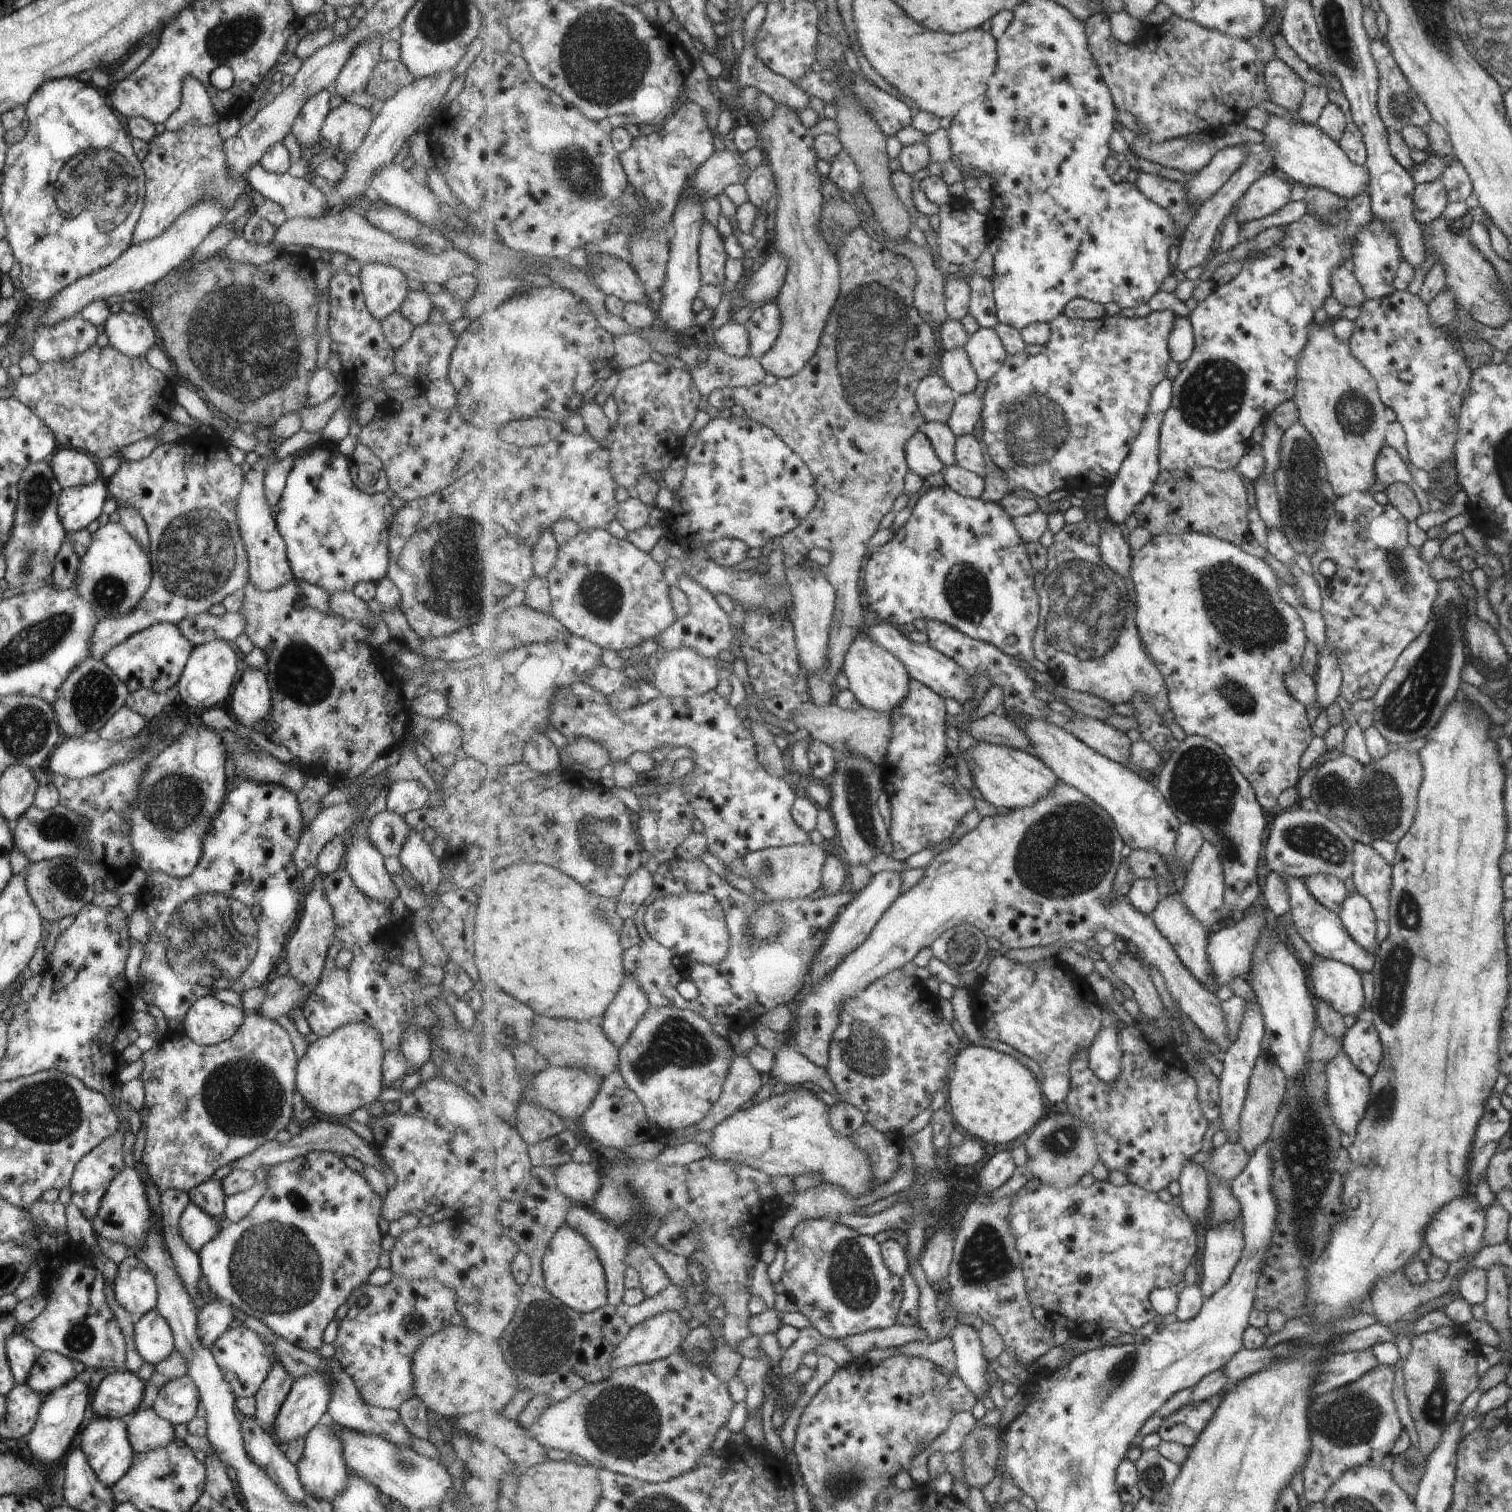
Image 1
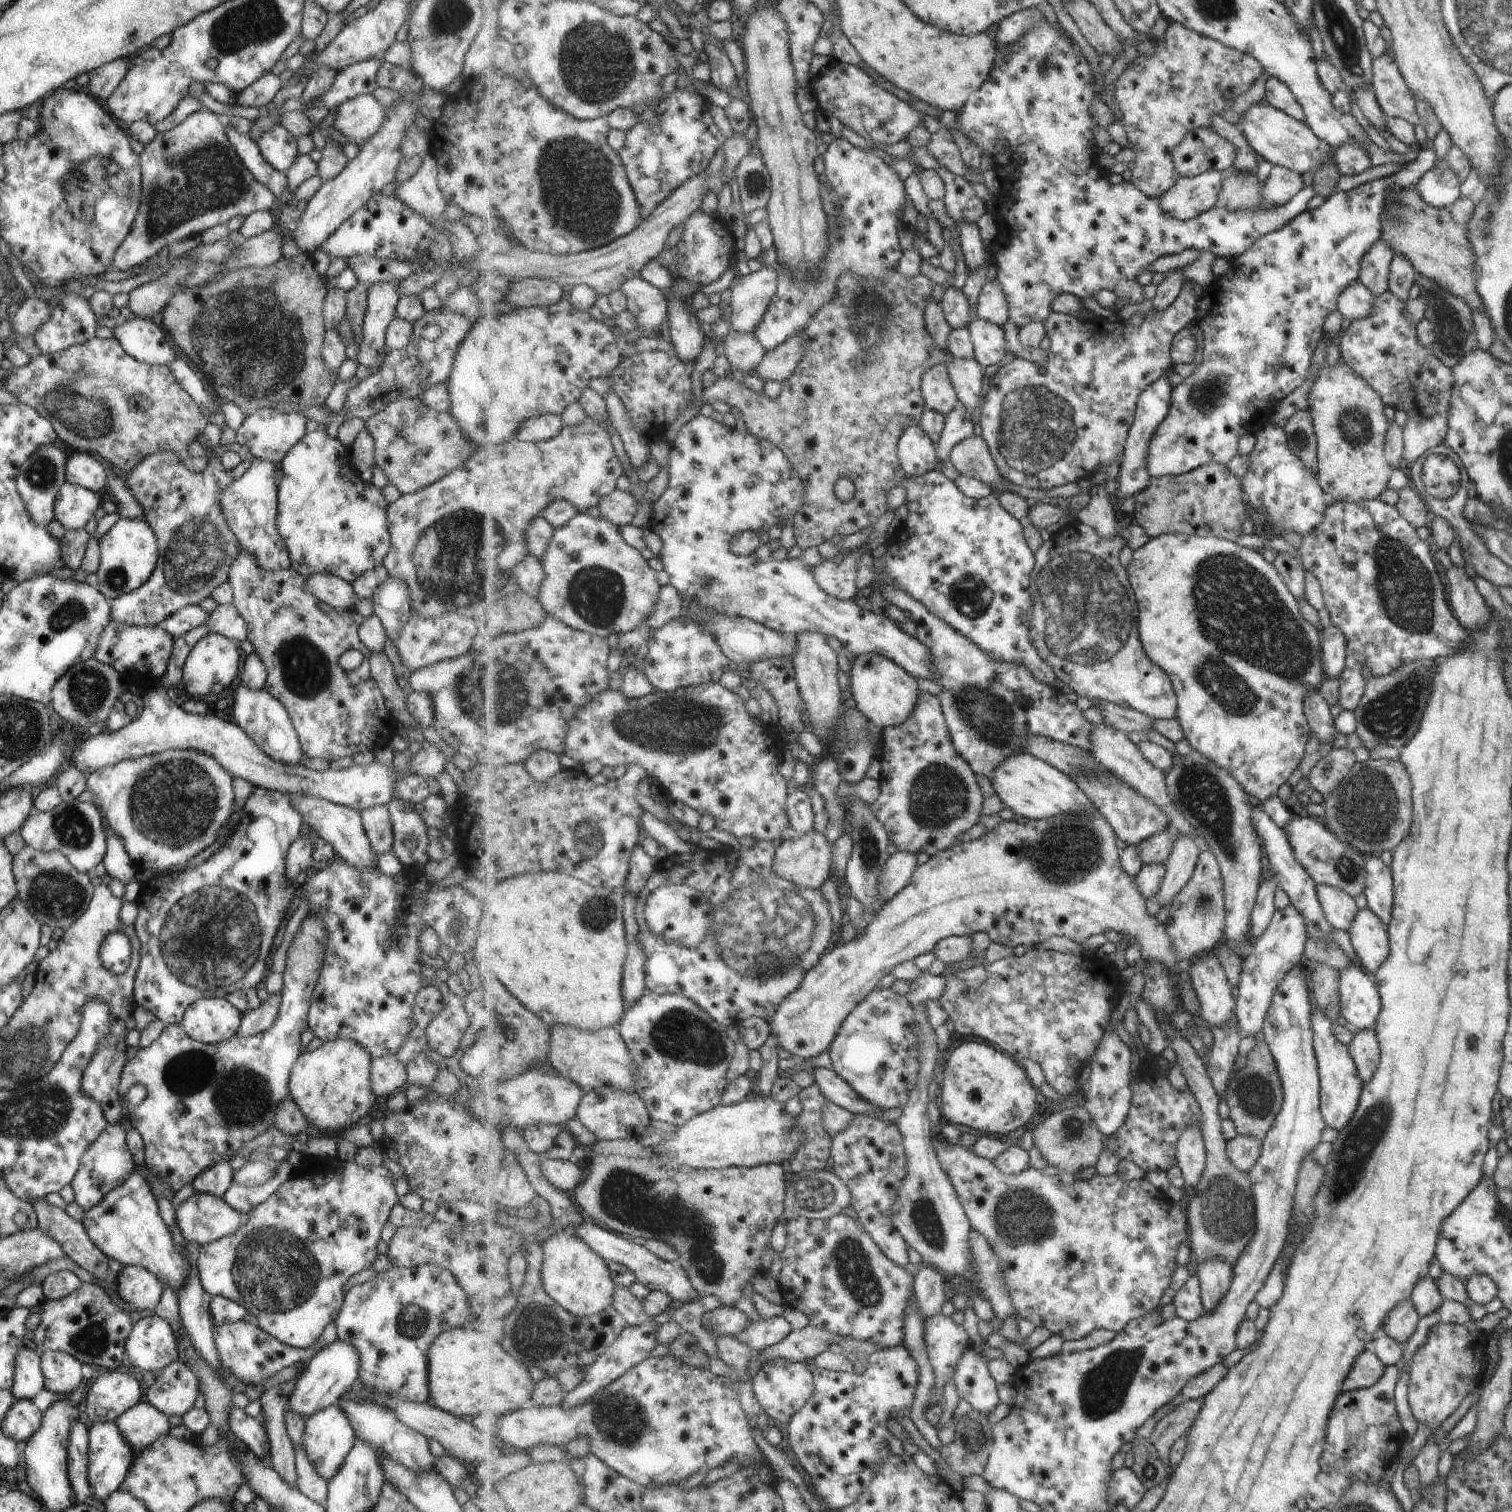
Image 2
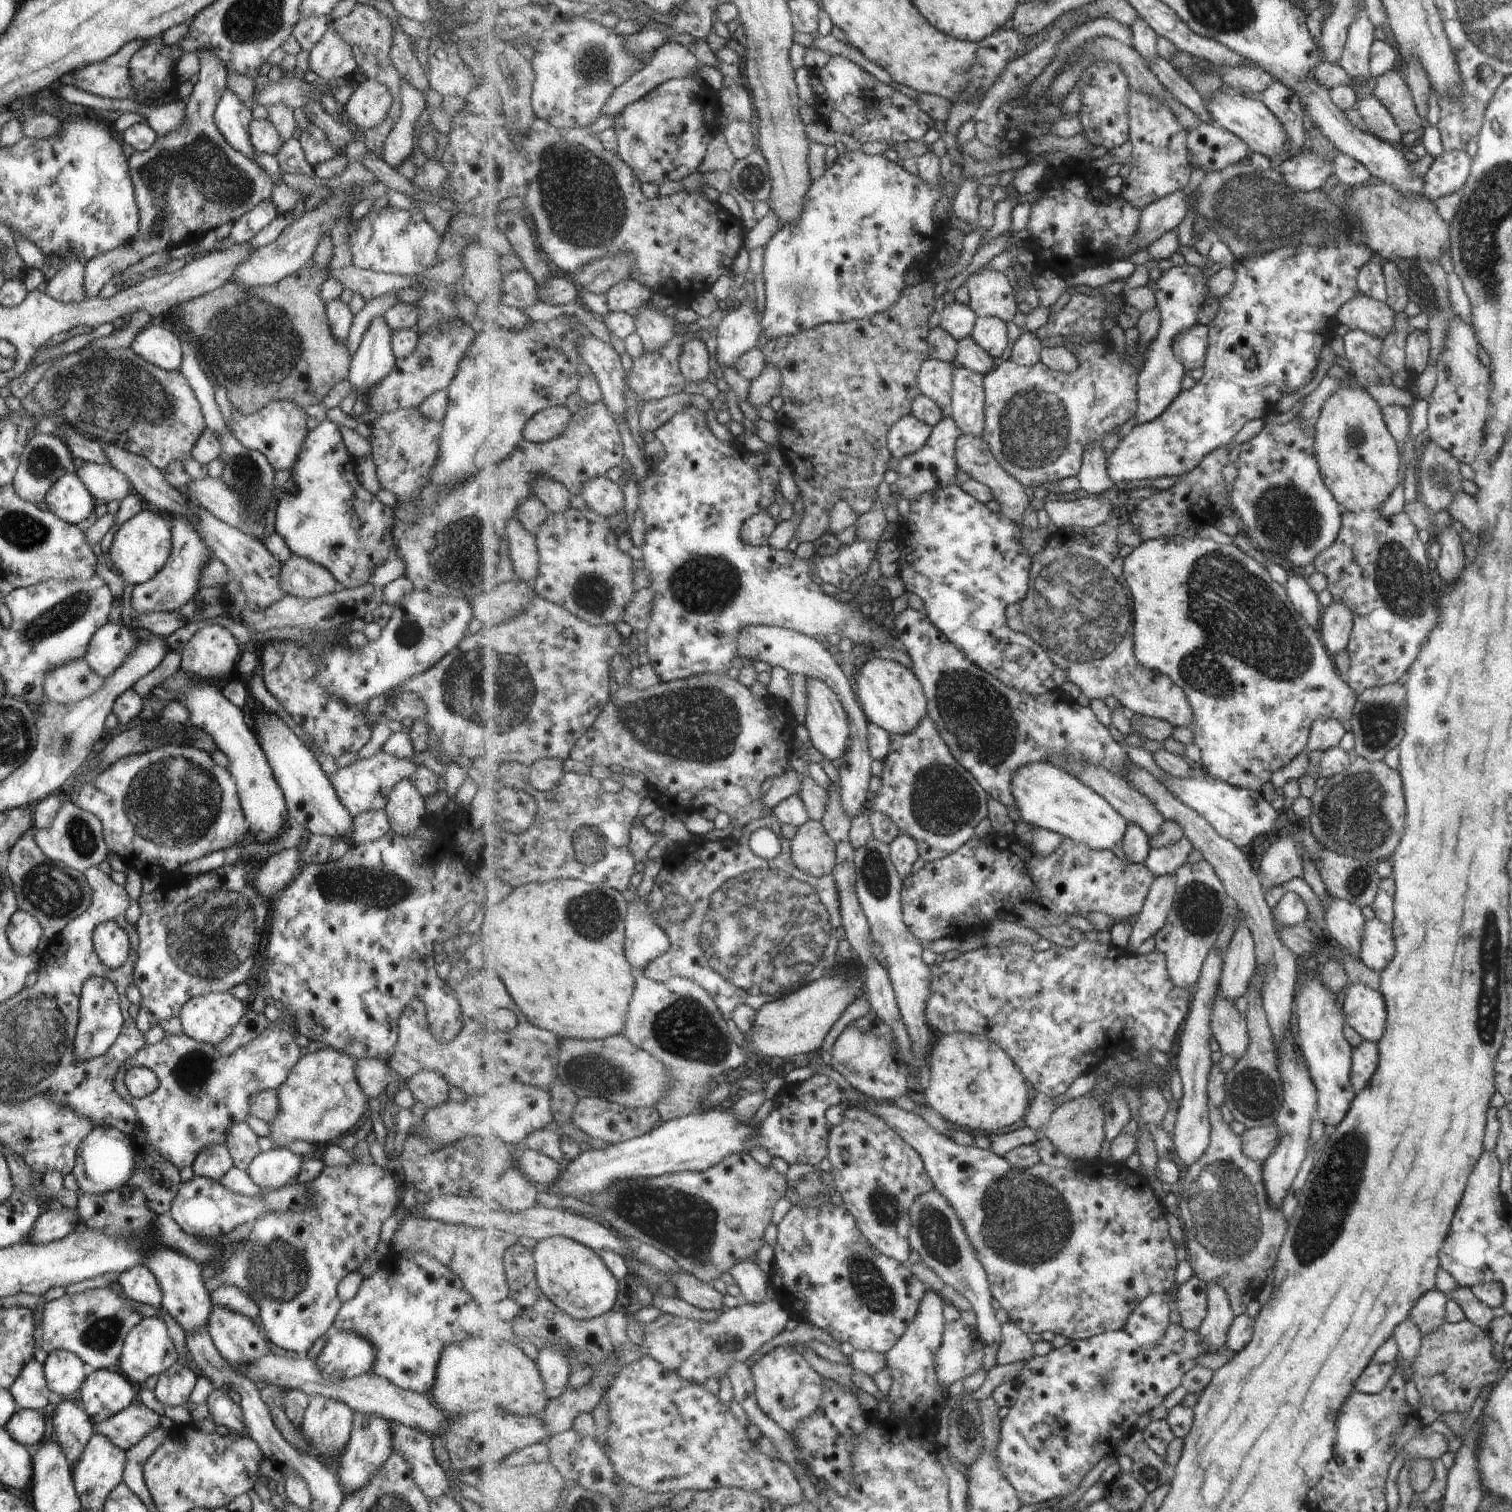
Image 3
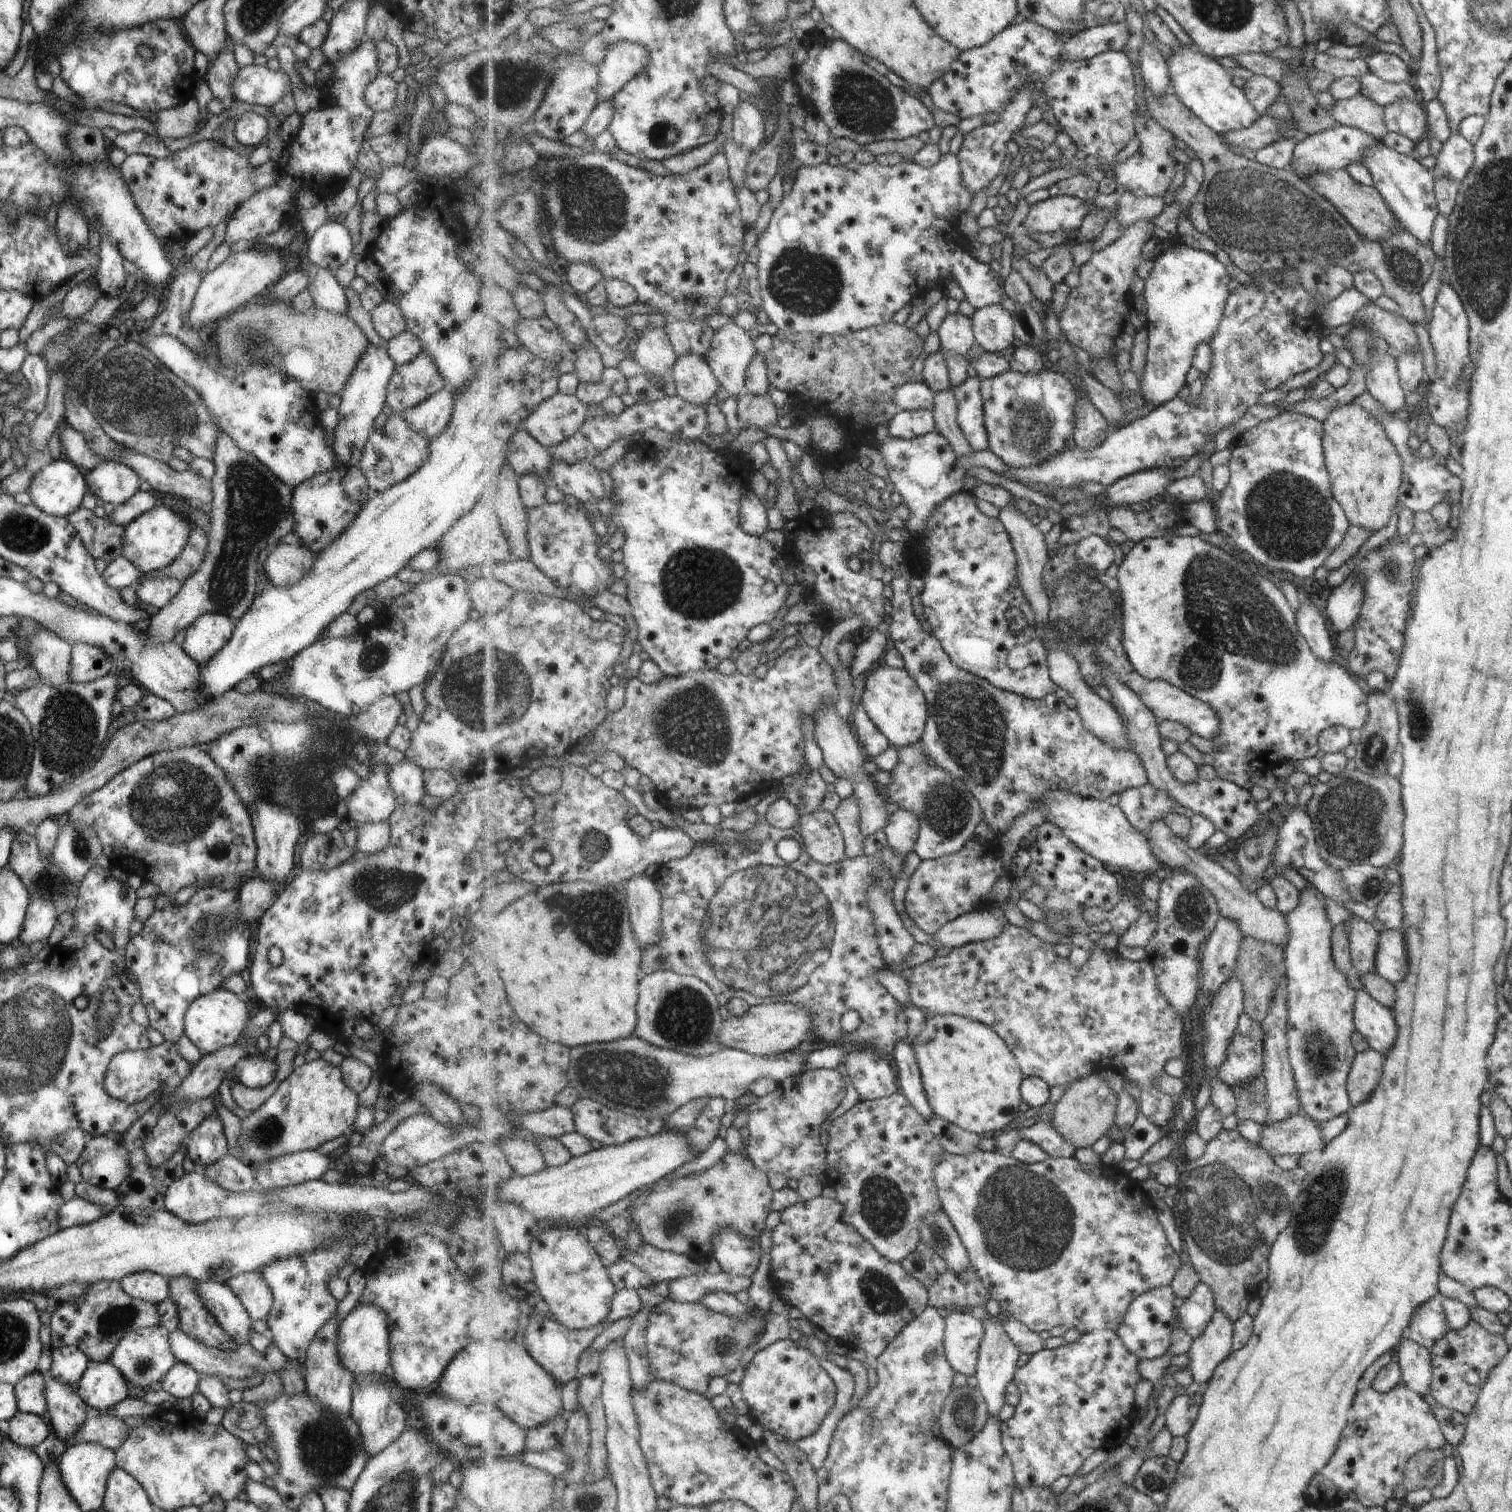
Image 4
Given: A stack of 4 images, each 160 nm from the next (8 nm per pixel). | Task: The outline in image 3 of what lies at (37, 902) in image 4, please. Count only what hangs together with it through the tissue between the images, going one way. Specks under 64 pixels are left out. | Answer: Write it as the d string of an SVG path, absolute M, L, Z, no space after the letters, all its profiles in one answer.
M16 908L6 924L5 934L12 950L17 955L27 956L39 946L42 928L31 913Z

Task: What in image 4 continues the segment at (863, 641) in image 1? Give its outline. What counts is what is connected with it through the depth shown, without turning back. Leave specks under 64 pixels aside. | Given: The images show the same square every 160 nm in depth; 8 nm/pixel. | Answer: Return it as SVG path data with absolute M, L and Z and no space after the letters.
M878 666L868 674L861 703L871 720L887 736L893 746L902 747L922 740L929 718L926 696L907 669Z

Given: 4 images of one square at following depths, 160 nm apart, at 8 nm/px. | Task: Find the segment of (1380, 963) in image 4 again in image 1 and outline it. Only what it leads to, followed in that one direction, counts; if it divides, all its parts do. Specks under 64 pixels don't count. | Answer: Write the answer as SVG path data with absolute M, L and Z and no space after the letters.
M1347 892L1336 915L1353 942L1366 950L1366 953L1375 956L1376 926L1373 911L1367 900L1357 892Z

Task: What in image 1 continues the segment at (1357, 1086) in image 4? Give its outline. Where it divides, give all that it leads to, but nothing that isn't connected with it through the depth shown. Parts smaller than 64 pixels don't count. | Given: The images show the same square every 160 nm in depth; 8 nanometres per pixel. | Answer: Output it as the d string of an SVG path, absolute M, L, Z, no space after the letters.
M1357 1019L1351 1027L1345 1029L1341 1044L1341 1053L1370 1079L1381 1060L1381 1046L1375 1027L1370 1021Z

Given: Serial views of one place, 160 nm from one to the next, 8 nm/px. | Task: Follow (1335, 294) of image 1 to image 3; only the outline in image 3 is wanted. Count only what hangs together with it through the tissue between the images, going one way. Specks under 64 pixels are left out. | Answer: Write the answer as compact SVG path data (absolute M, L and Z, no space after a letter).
M1357 293L1346 300L1338 310L1336 320L1348 330L1359 329L1382 339L1392 327L1394 311L1384 302Z

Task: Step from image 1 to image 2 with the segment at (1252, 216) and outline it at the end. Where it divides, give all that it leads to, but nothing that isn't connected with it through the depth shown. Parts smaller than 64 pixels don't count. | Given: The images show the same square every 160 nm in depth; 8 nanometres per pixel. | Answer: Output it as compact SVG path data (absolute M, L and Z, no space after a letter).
M1274 165L1262 186L1262 203L1267 207L1280 207L1303 188L1299 173Z

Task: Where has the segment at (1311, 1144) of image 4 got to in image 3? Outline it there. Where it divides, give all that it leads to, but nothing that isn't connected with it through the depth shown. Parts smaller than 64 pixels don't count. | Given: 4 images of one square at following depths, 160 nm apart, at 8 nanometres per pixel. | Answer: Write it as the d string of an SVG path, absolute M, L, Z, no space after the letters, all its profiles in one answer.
M1275 1126L1247 1129L1241 1138L1245 1156L1263 1163L1277 1146L1278 1129Z

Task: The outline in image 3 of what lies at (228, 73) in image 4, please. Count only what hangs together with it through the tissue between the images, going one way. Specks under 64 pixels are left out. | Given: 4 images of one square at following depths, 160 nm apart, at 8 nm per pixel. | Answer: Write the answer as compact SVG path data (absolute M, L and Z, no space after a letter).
M225 88L216 104L213 122L231 148L253 161L256 154L248 135L250 120L250 110L239 102L233 92Z

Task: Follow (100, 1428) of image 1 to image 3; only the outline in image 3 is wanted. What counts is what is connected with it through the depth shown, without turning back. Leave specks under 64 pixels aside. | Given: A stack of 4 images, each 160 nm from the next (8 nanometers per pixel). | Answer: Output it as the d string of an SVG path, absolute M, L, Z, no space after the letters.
M92 1433L83 1452L71 1466L74 1489L83 1510L102 1510L107 1494L122 1481L125 1451L117 1448L105 1435Z

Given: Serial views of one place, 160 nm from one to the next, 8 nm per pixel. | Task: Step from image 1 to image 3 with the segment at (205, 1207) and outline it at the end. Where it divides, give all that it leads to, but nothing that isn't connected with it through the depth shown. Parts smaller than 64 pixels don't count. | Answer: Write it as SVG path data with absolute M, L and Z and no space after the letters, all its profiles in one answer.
M210 1145L198 1152L190 1167L198 1177L218 1182L233 1163L225 1145Z

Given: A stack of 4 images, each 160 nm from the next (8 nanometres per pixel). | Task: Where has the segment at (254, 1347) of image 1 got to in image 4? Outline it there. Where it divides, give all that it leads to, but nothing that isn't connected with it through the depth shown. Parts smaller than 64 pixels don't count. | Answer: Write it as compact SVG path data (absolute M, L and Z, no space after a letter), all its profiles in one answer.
M215 1281L197 1282L196 1291L207 1312L211 1313L220 1329L231 1337L235 1346L247 1343L253 1332L253 1321L233 1291L225 1283Z

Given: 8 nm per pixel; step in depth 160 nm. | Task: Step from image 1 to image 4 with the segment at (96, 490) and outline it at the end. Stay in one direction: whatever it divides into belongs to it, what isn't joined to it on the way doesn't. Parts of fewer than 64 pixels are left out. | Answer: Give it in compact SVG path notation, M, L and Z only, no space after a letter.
M59 458L32 476L27 491L31 502L45 514L66 517L77 510L86 489L84 472L71 461Z

